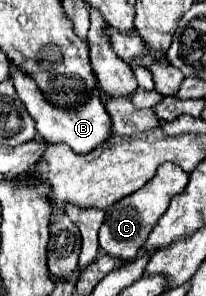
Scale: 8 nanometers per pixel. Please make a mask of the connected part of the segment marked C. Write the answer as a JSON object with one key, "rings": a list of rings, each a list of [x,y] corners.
{"rings":[[[165,163],[163,167],[159,167],[157,175],[143,185],[139,191],[123,197],[121,201],[117,201],[115,205],[111,205],[105,211],[105,223],[99,229],[99,245],[101,249],[111,255],[117,257],[121,261],[129,261],[137,255],[137,251],[145,245],[151,229],[155,227],[155,223],[159,221],[159,217],[167,211],[169,201],[187,187],[189,175],[185,171],[179,171],[179,167],[175,167],[173,163]]]}

